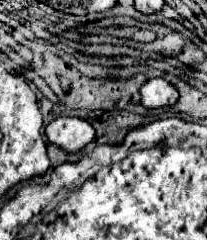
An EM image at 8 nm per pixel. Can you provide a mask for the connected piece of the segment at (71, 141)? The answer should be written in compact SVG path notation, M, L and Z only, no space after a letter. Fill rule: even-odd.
M60 116L46 126L46 136L52 144L62 146L66 152L74 152L94 138L94 128L82 118Z

